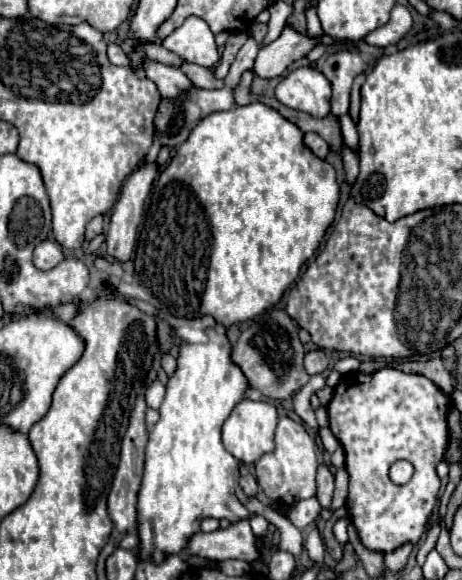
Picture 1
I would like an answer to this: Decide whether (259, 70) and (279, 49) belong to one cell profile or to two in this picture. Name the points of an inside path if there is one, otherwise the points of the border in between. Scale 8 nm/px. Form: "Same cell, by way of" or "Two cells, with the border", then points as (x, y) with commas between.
Same cell, by way of (272, 61)

